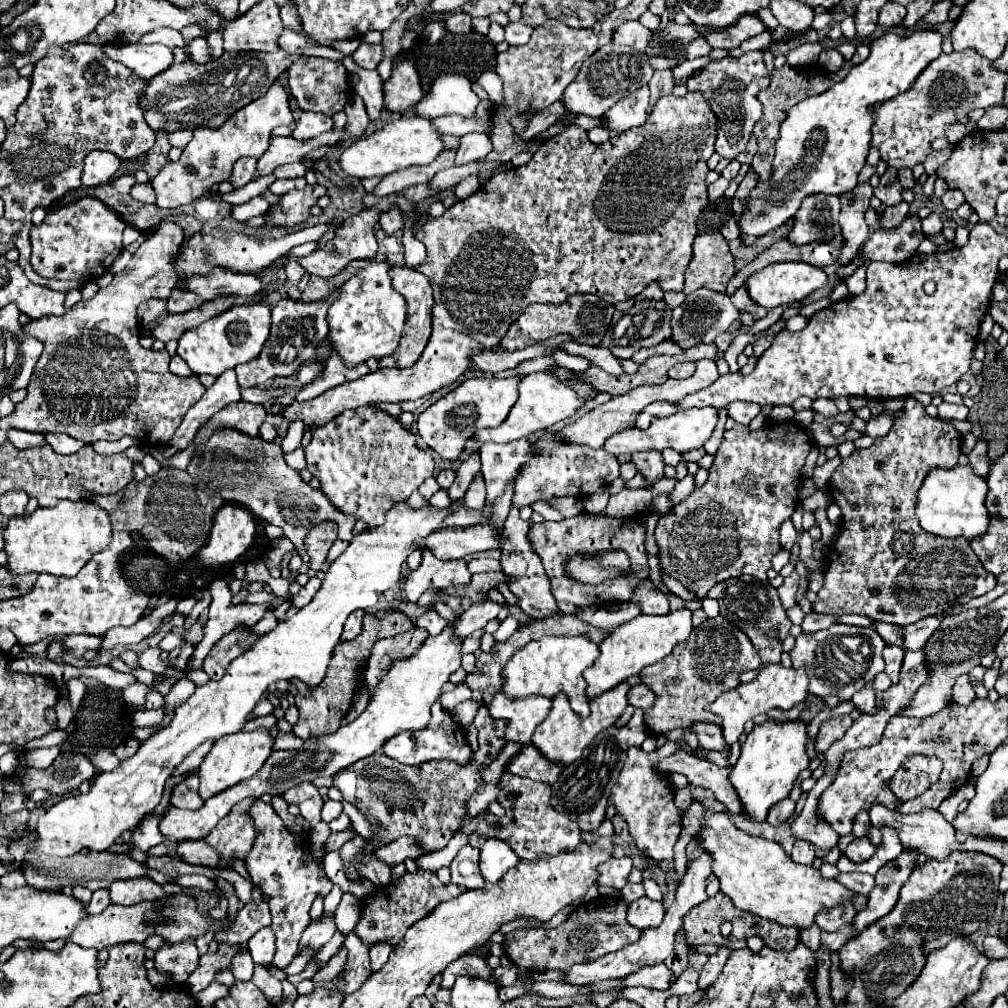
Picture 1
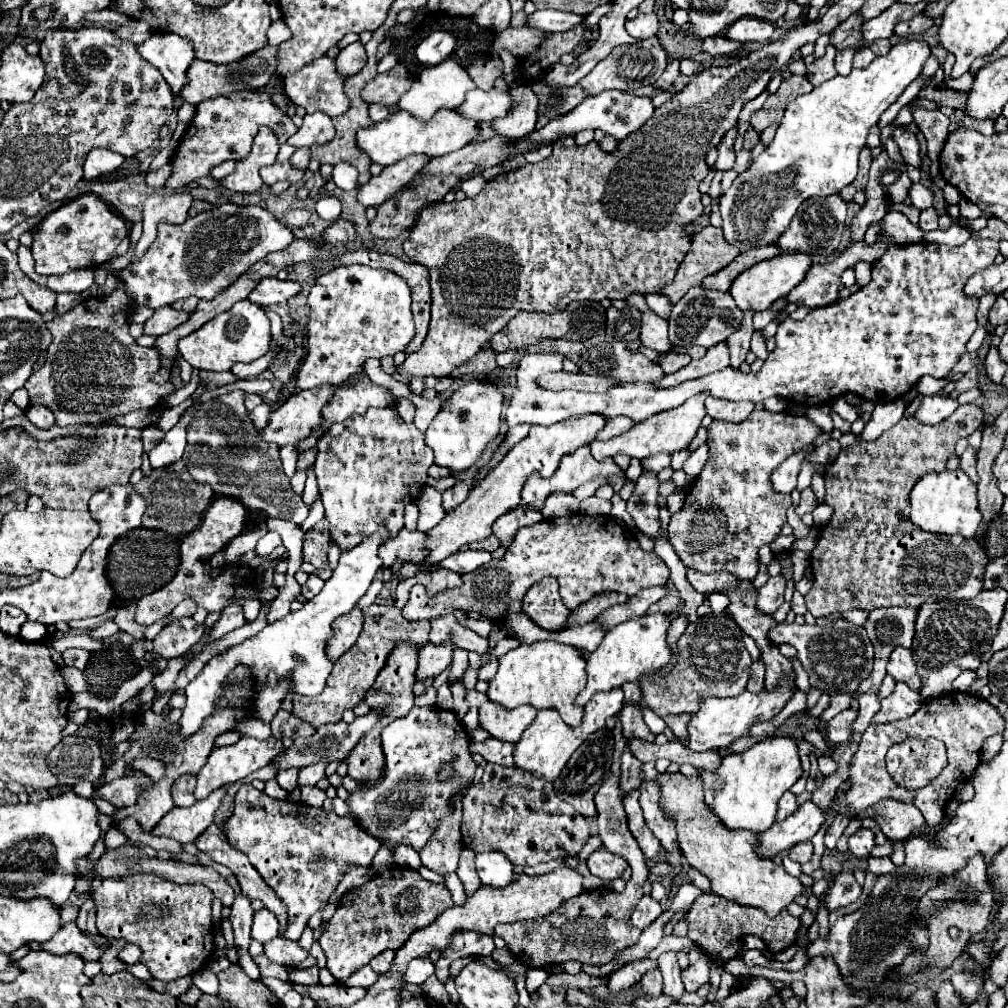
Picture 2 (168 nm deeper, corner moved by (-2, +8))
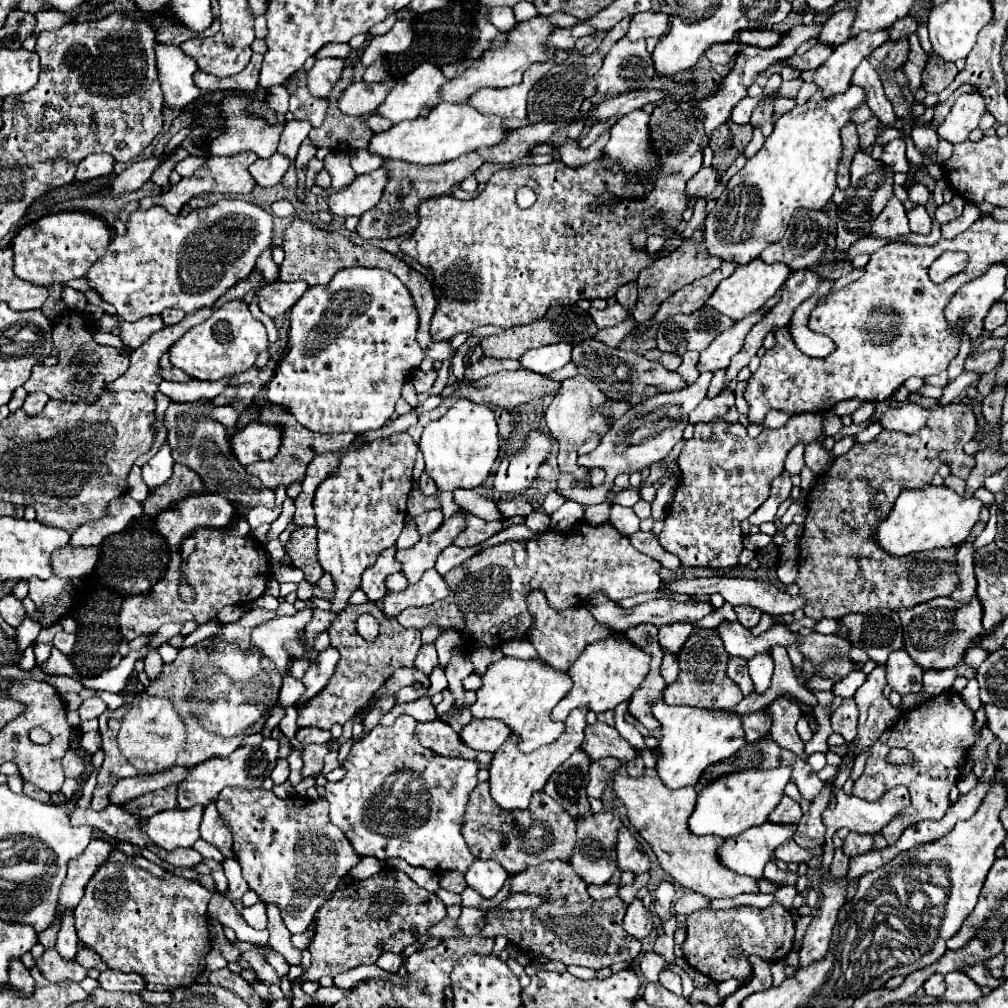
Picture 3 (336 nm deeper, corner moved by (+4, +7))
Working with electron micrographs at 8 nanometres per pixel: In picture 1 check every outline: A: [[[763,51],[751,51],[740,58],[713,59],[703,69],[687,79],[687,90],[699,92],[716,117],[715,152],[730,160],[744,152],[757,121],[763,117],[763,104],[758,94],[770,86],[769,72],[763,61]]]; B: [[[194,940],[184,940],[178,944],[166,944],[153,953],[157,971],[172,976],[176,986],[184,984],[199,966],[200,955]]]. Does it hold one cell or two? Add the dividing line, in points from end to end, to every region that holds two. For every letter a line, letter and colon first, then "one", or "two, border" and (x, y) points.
A: one
B: one

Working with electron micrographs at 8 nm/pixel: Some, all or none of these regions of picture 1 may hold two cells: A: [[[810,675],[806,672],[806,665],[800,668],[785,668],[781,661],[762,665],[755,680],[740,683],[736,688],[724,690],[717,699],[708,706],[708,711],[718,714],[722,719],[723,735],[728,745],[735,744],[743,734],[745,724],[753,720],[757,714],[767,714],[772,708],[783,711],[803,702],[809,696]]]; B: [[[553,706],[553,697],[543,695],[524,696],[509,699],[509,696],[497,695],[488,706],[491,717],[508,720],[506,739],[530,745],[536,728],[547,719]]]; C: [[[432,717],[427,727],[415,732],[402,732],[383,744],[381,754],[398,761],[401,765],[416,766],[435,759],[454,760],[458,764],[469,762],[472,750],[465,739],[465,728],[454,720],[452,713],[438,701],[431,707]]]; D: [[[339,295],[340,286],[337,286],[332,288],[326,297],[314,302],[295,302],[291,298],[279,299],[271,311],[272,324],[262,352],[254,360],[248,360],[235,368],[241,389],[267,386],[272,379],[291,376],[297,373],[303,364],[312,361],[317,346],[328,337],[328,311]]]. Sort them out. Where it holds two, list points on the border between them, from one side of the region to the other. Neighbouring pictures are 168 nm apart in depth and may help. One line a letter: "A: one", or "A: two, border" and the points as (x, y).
A: one
B: one
C: one
D: one

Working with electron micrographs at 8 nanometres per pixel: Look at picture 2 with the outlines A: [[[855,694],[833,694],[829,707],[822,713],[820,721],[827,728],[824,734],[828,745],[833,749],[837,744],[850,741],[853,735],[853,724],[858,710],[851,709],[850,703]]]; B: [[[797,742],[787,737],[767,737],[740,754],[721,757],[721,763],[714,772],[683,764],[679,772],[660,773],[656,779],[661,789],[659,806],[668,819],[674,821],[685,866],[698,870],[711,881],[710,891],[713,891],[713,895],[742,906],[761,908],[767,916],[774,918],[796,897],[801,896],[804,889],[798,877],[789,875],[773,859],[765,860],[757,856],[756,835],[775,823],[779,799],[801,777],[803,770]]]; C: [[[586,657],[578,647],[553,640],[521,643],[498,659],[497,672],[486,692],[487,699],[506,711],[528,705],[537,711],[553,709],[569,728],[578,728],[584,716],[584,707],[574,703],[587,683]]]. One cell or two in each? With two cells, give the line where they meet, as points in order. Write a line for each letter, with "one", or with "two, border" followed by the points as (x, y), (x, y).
A: two, border (850, 707), (846, 707), (836, 713), (824, 725)
B: two, border (679, 773), (700, 780), (703, 803), (724, 827), (733, 830), (750, 830), (755, 835)
C: one

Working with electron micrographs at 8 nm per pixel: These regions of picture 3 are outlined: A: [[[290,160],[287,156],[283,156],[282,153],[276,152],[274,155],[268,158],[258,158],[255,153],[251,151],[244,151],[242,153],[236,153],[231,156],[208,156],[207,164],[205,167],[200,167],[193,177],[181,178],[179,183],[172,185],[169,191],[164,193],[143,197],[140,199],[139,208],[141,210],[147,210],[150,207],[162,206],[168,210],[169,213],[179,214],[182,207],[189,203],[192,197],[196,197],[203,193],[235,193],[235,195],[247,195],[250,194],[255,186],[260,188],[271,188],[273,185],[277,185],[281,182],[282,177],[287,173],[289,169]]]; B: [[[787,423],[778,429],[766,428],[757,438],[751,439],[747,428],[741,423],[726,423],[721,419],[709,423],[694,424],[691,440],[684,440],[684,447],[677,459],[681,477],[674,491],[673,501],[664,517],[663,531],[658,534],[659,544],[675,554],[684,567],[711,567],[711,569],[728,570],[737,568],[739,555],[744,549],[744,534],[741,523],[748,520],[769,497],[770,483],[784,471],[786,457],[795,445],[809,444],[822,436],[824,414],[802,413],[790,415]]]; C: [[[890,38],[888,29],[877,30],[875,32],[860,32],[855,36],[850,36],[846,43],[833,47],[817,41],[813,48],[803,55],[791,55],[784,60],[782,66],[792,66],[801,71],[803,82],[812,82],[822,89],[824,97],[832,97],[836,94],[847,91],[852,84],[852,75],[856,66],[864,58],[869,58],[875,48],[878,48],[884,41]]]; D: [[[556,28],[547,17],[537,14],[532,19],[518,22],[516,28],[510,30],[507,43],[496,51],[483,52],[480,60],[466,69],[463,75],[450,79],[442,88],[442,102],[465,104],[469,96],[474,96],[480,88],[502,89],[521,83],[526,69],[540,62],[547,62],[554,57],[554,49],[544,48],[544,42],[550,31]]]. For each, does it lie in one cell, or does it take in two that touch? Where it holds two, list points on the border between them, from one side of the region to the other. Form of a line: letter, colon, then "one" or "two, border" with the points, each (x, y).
A: two, border (258, 158), (247, 169), (249, 175), (257, 184)
B: one
C: two, border (834, 47), (832, 52), (816, 68), (801, 72)
D: one

